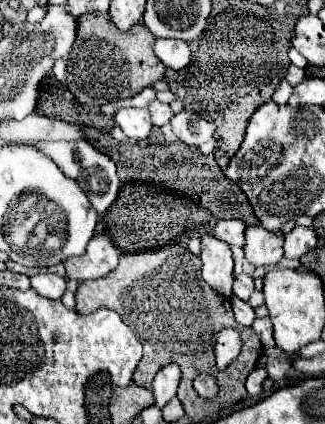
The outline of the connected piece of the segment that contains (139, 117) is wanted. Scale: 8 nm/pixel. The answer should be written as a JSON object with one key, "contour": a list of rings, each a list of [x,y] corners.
{"contour":[[[119,108],[115,112],[115,124],[125,132],[127,138],[143,140],[151,132],[151,118],[147,108]]]}

